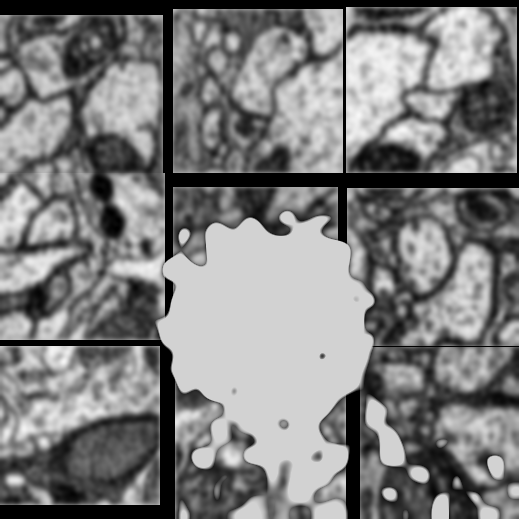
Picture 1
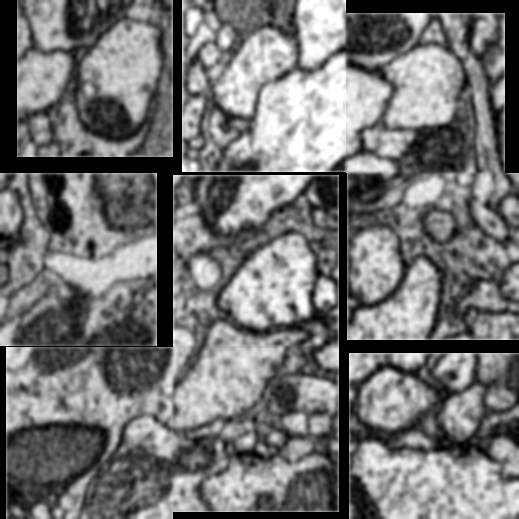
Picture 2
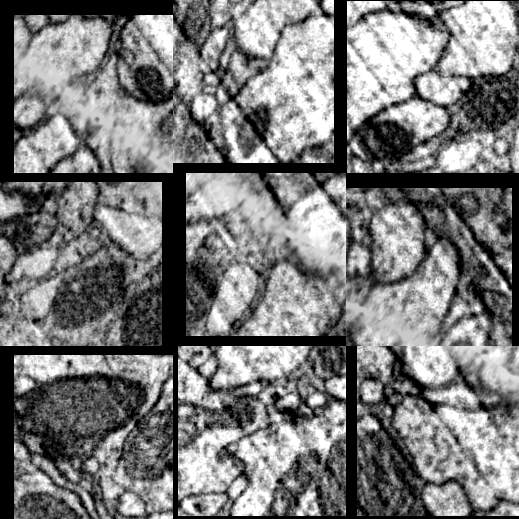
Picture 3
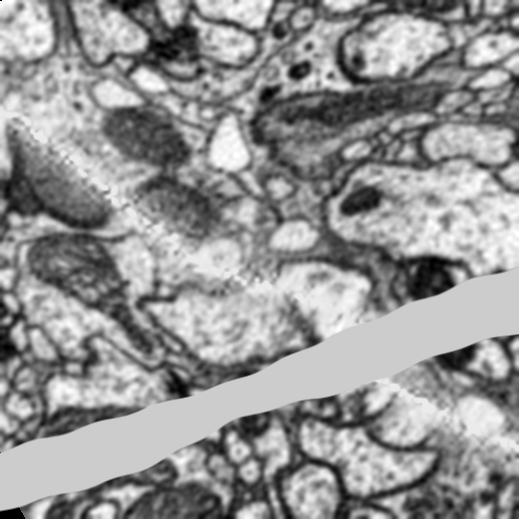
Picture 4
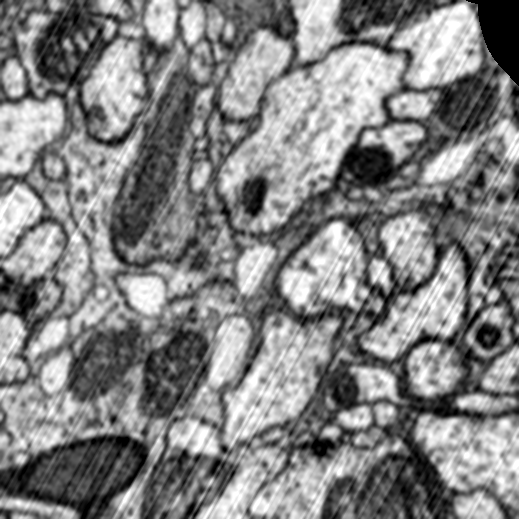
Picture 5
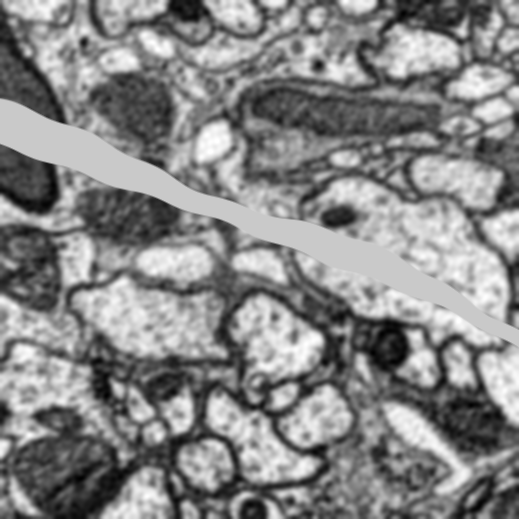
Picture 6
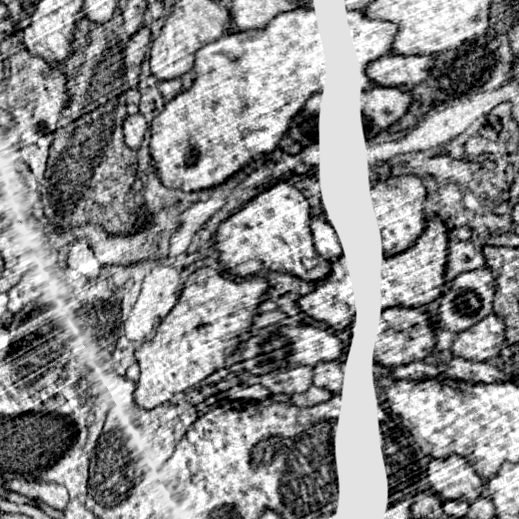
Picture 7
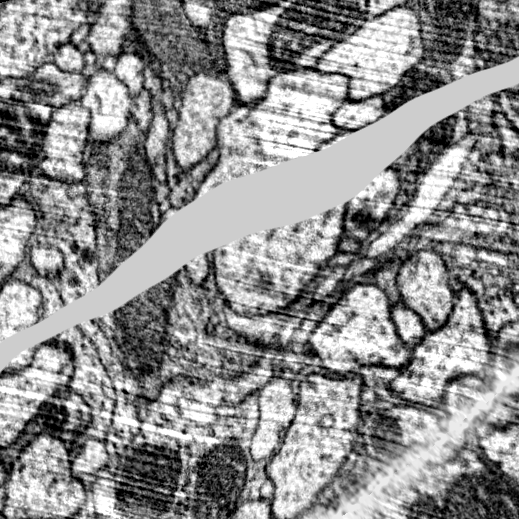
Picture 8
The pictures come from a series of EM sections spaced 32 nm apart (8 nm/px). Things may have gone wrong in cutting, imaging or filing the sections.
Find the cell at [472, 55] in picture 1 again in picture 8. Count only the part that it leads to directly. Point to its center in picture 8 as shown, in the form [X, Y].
[375, 58]

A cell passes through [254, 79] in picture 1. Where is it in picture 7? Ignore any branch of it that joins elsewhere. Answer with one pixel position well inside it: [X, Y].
[197, 20]

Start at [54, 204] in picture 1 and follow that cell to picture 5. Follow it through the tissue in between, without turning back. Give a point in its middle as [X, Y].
[44, 246]

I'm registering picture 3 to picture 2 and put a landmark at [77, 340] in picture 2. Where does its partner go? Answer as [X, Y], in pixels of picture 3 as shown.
[123, 296]

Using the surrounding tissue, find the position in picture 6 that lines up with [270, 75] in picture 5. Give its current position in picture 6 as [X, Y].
[464, 196]

